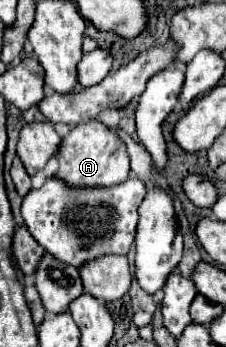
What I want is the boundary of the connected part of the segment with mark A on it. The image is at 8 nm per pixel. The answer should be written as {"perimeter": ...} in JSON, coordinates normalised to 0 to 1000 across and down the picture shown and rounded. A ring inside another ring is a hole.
{"perimeter":[[[394,346],[341,357],[296,398],[279,398],[252,432],[261,484],[235,501],[252,519],[288,524],[305,542],[447,542],[509,536],[562,519],[571,507],[571,455],[535,403],[491,380],[456,352]]]}

